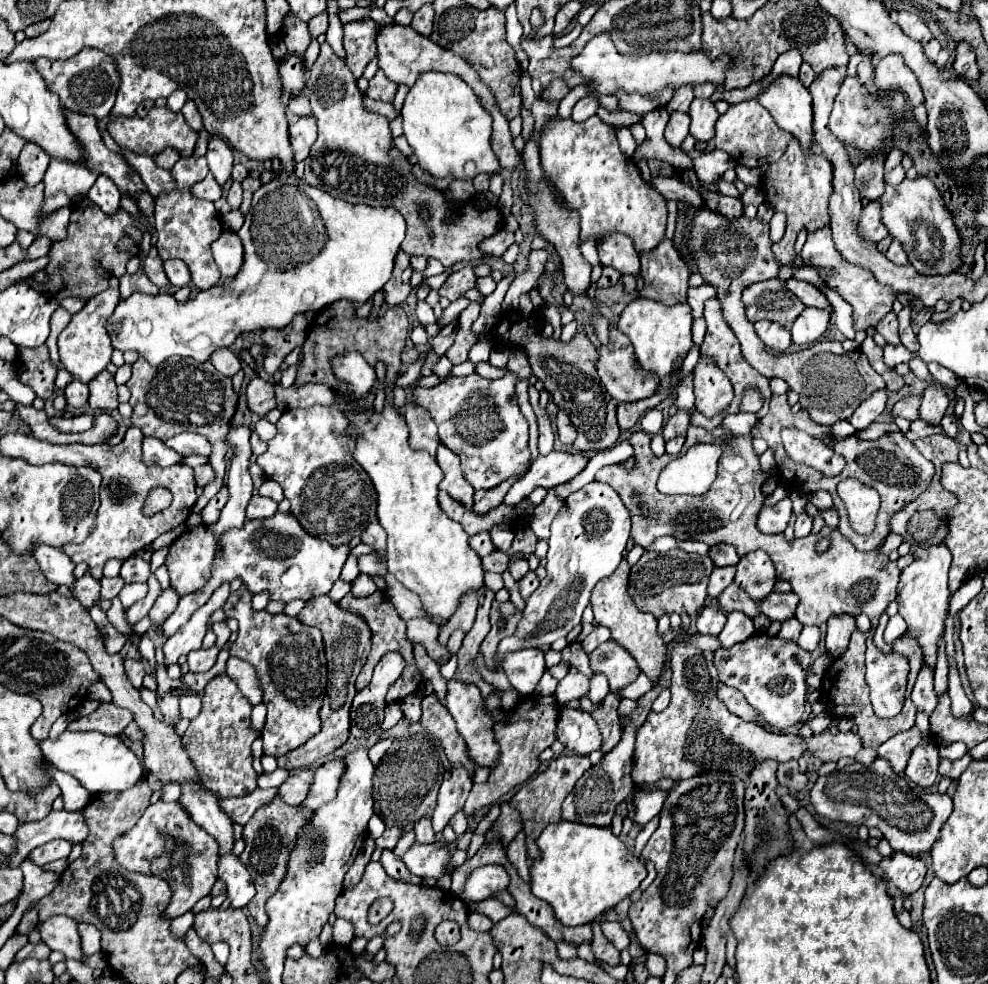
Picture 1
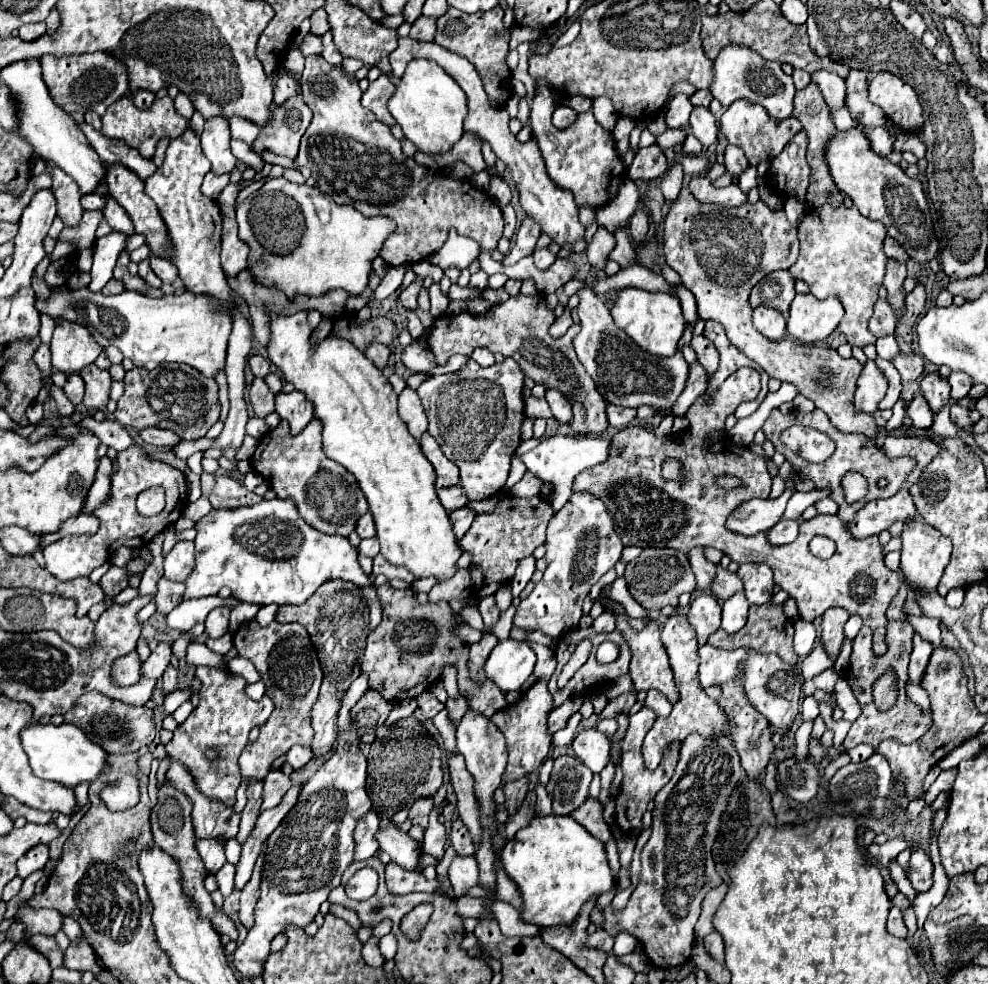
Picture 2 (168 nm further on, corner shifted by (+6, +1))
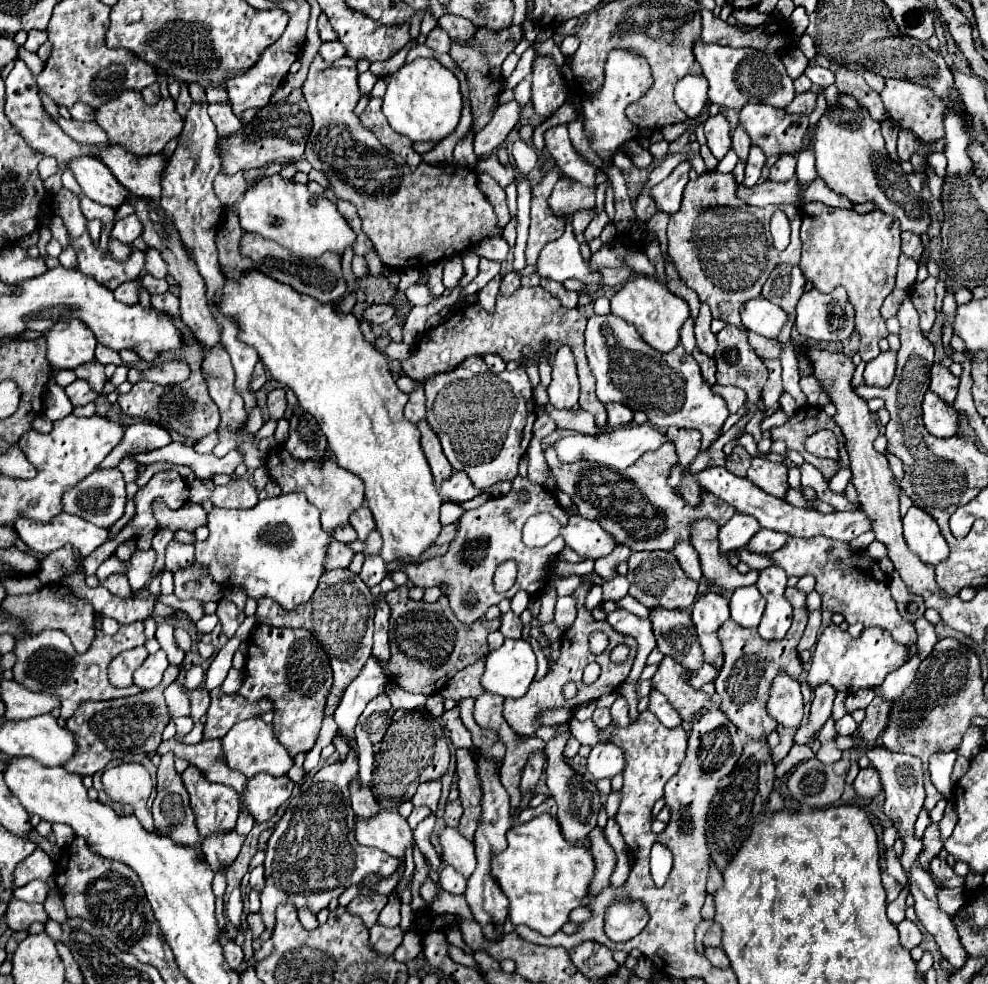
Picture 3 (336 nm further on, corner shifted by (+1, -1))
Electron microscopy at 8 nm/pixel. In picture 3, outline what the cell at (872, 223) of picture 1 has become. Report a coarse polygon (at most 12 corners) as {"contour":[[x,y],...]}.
{"contour":[[801,206],[801,270],[855,306],[863,362],[889,332],[901,228],[881,210]]}

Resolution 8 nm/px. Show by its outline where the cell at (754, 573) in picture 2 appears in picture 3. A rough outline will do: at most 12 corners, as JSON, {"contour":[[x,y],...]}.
{"contour":[[779,566],[759,574],[766,600],[762,638],[783,638],[793,618],[785,598],[787,574]]}

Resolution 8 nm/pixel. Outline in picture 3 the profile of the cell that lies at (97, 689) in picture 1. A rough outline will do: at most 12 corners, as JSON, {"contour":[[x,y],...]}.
{"contour":[[163,692],[81,704],[65,726],[77,742],[63,764],[93,776],[155,752],[171,722]]}

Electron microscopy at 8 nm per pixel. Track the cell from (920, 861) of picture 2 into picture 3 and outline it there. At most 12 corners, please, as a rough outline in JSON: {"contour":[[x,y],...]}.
{"contour":[[935,858],[931,862],[933,878],[943,888],[957,888],[965,878],[957,876],[953,868]]}

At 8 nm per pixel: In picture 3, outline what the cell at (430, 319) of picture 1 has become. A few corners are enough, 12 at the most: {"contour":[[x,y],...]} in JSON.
{"contour":[[409,286],[403,294],[413,306],[425,306],[435,298],[427,286]]}

